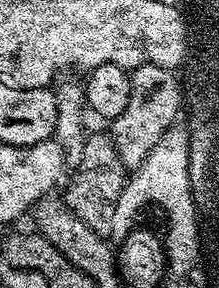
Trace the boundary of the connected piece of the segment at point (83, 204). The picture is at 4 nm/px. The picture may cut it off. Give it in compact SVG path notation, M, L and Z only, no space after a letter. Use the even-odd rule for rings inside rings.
M89 131L84 138L80 163L75 165L72 181L68 189L62 192L63 203L67 204L90 230L97 232L99 236L108 238L112 235L112 223L114 222L114 210L118 206L118 198L124 189L126 169L122 158L118 158L118 150L112 145L112 137L107 131Z

